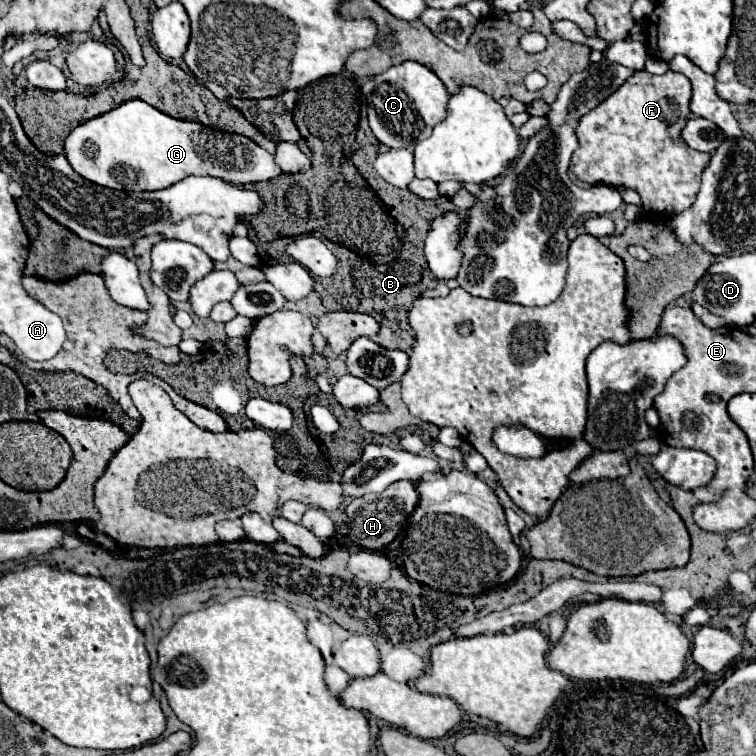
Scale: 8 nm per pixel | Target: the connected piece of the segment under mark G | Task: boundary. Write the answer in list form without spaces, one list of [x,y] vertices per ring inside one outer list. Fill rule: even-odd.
[[[139,98],[77,126],[67,136],[65,156],[85,180],[127,192],[163,190],[187,176],[217,176],[227,178],[227,182],[249,184],[281,174],[275,158],[251,138],[167,116]]]

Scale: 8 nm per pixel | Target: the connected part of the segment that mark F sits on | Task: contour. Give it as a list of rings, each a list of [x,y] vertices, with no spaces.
[[[647,70],[635,72],[603,104],[599,104],[595,110],[591,110],[579,120],[577,128],[579,148],[573,152],[569,168],[577,174],[577,178],[591,184],[627,186],[637,190],[645,212],[659,216],[661,214],[673,216],[687,210],[691,202],[695,202],[695,194],[699,192],[699,178],[701,172],[707,168],[709,154],[691,150],[679,138],[679,130],[683,128],[683,124],[675,124],[675,116],[679,120],[687,120],[685,96],[687,96],[687,78],[683,74],[677,74],[673,70],[667,70],[661,76],[653,76]]]

